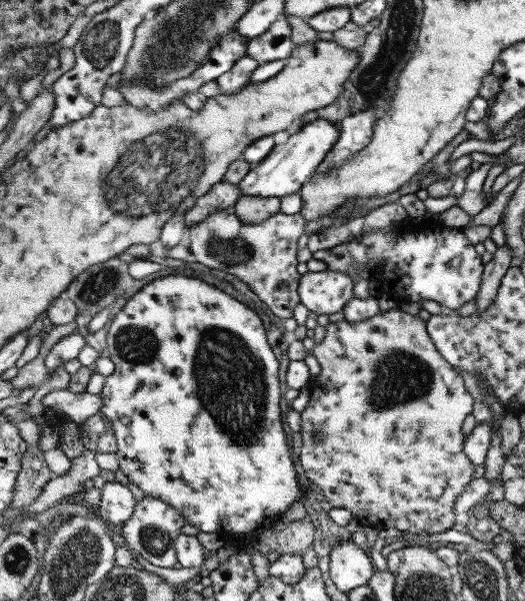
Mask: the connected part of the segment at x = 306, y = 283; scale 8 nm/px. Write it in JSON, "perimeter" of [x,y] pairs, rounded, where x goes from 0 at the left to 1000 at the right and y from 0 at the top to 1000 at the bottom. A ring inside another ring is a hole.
{"perimeter":[[[627,446],[611,451],[589,449],[573,468],[575,504],[604,524],[655,517],[665,501],[676,496],[672,464],[674,459]]]}

